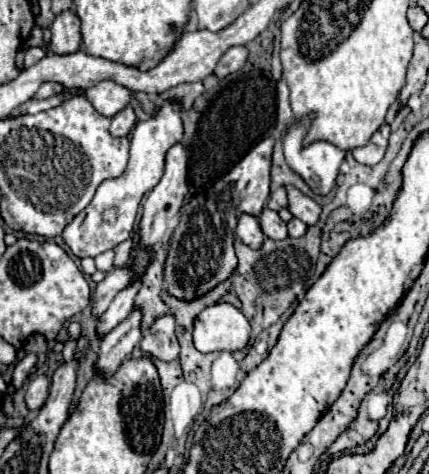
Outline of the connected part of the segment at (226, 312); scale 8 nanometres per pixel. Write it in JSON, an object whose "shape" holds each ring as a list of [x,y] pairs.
{"shape":[[[219,302],[207,306],[195,320],[193,342],[199,352],[243,350],[251,334],[245,314],[233,304]]]}

